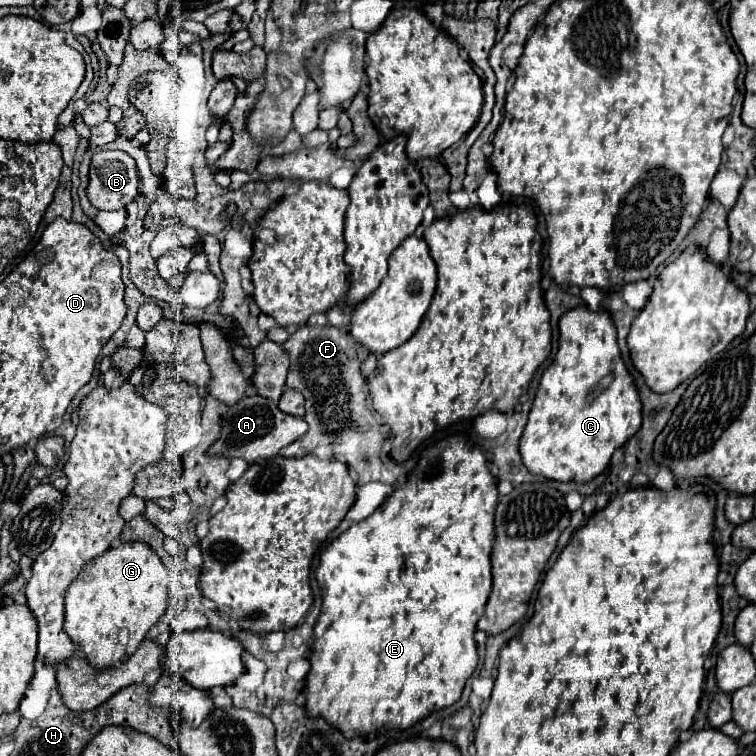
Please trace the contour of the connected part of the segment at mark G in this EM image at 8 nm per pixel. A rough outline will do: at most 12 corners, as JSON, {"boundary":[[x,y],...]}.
{"boundary":[[146,544],[86,564],[64,630],[104,670],[134,654],[168,602]]}

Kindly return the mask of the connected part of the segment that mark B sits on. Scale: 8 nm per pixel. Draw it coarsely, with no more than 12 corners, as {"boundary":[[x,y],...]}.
{"boundary":[[92,156],[88,200],[118,210],[138,196],[134,160]]}

